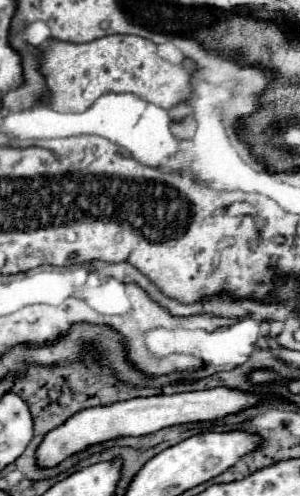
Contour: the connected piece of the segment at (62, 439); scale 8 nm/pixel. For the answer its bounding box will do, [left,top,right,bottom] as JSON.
[37,387,269,465]

